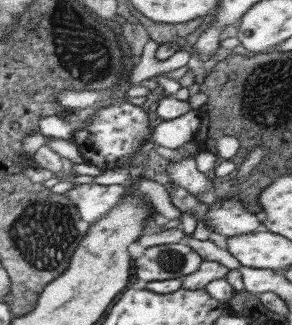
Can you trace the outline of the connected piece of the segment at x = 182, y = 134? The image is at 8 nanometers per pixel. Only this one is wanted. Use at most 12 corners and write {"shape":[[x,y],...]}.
{"shape":[[194,109],[161,121],[149,136],[157,147],[177,149],[199,127]]}

